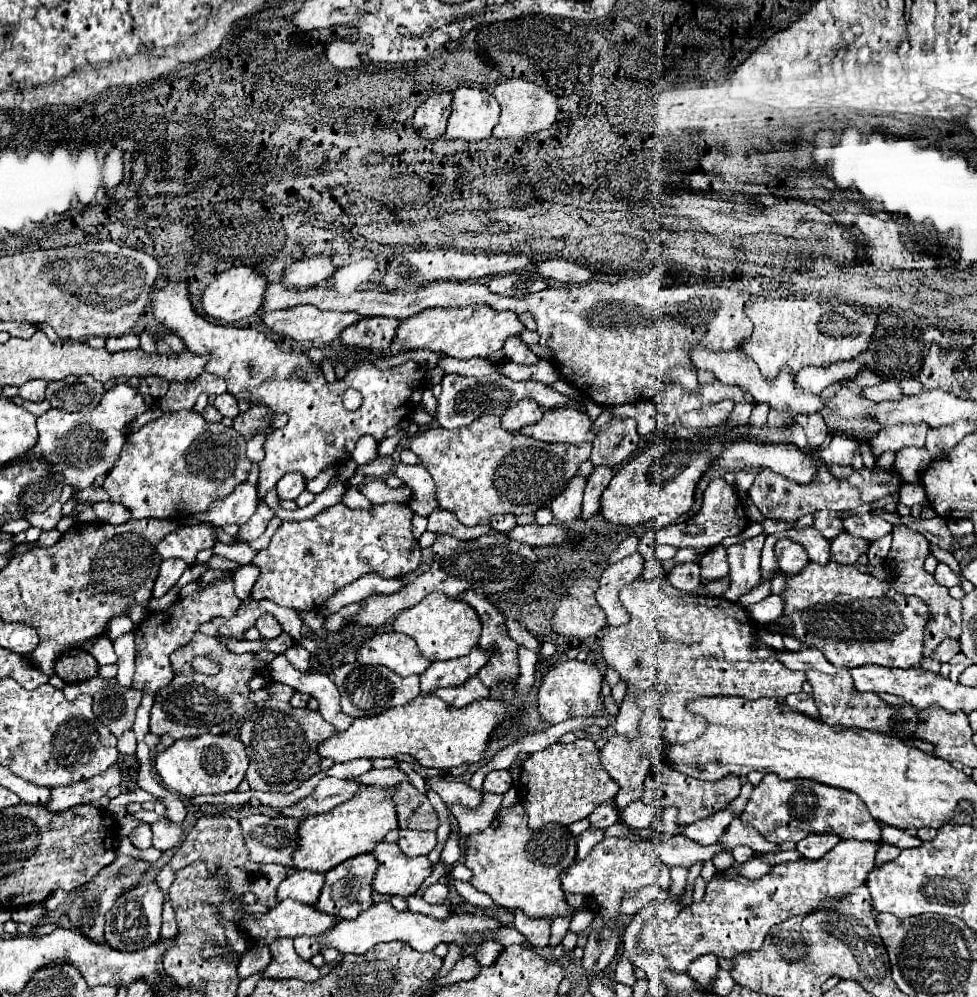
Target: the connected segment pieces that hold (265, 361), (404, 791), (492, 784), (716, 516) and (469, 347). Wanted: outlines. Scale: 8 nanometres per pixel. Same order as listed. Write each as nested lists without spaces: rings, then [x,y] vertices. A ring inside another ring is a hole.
[[[169,284],[155,292],[151,304],[155,320],[161,326],[169,326],[169,330],[177,330],[177,336],[185,342],[187,350],[209,356],[205,370],[223,378],[229,394],[243,398],[249,406],[265,404],[273,416],[287,414],[287,426],[281,432],[265,436],[265,458],[259,464],[261,472],[257,482],[259,500],[263,500],[265,494],[289,472],[299,472],[305,480],[313,480],[325,468],[339,468],[351,458],[361,436],[373,436],[377,442],[383,442],[385,432],[413,414],[421,404],[427,368],[419,366],[415,360],[407,360],[405,364],[387,370],[375,368],[371,362],[355,362],[343,378],[327,382],[325,374],[307,352],[283,350],[259,328],[217,326],[195,314],[185,284]],[[299,368],[303,368],[305,376],[297,374]],[[345,388],[355,388],[363,396],[361,406],[353,412],[343,406]],[[329,434],[335,436],[333,444],[325,442]]]
[[[395,784],[393,786],[393,806],[397,810],[399,828],[403,830],[437,830],[439,818],[427,796],[413,788],[411,784]]]
[[[495,770],[495,772],[489,772],[485,776],[485,782],[483,782],[483,792],[493,792],[493,794],[505,794],[513,784],[513,778],[511,778],[511,772],[509,770]]]
[[[713,478],[703,494],[703,504],[701,510],[687,518],[683,524],[675,524],[675,526],[667,526],[667,528],[659,528],[657,530],[657,544],[669,544],[677,550],[683,548],[713,548],[717,544],[721,544],[725,538],[735,538],[735,540],[743,540],[743,532],[749,526],[749,520],[745,518],[745,510],[743,510],[743,502],[735,490],[735,486],[727,484],[723,478]]]
[[[469,306],[461,310],[433,308],[401,320],[389,352],[399,354],[409,350],[431,350],[443,356],[451,356],[455,360],[489,358],[493,352],[503,348],[503,342],[509,336],[517,336],[521,330],[523,324],[513,312],[495,312],[489,306]]]

